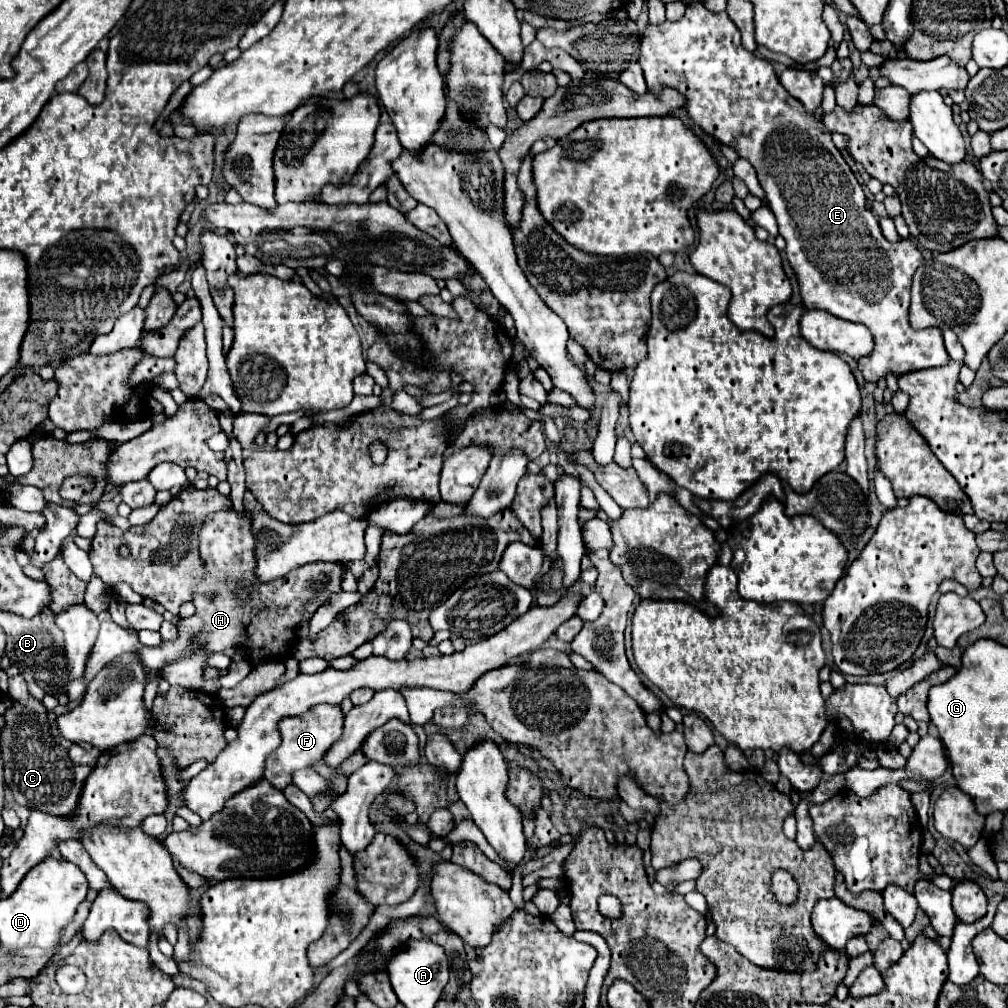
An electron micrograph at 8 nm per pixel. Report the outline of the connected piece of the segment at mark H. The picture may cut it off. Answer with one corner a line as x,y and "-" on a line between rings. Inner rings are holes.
234,510
212,514
204,520
204,528
200,530
198,536
200,536
200,554
206,562
208,574
204,582
200,582
192,592
196,614
190,618
180,618
176,622
176,628
178,628
176,640
162,640
162,644
158,646
142,646
138,650
138,658
144,664
144,668
160,668
164,662
172,662
172,658
178,658
180,652
186,652
186,648
190,648
190,640
194,638
196,632
204,634
204,648
208,648
210,652
222,652
232,646
244,646
244,650
248,652
248,658
286,658
292,652
292,646
296,644
292,640
296,640
296,626
300,624
300,620
310,618
316,612
316,608
328,598
330,592
340,590
342,570
338,562
312,562
312,564
292,570
286,578
280,578
280,580
274,580
262,586
256,584
254,580
254,538
252,538
250,520
246,514
240,516
-
248,584
254,588
254,596
250,602
242,604
234,598
234,590
236,586
248,586

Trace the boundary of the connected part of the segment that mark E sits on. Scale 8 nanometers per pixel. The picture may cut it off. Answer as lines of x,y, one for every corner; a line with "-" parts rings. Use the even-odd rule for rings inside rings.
690,2
686,6
686,14
678,22
648,26
642,38
638,64
644,70
644,78
652,94
660,94
664,88
678,90
686,98
684,110
692,122
722,144
734,148
738,156
750,160
750,164
756,168
760,186
766,192
764,202
774,212
780,234
786,240
786,256
798,276
804,306
822,308
838,318
860,322
872,332
873,352
857,361
858,369
866,380
878,382
888,372
900,376
950,362
944,350
942,330
938,326
914,330
908,320
912,276
922,264
920,250
910,240
888,242
882,236
878,218
866,210
862,186
834,146
832,134
782,88
768,60
744,50
740,30
736,30
736,24
726,12
710,12
702,2

